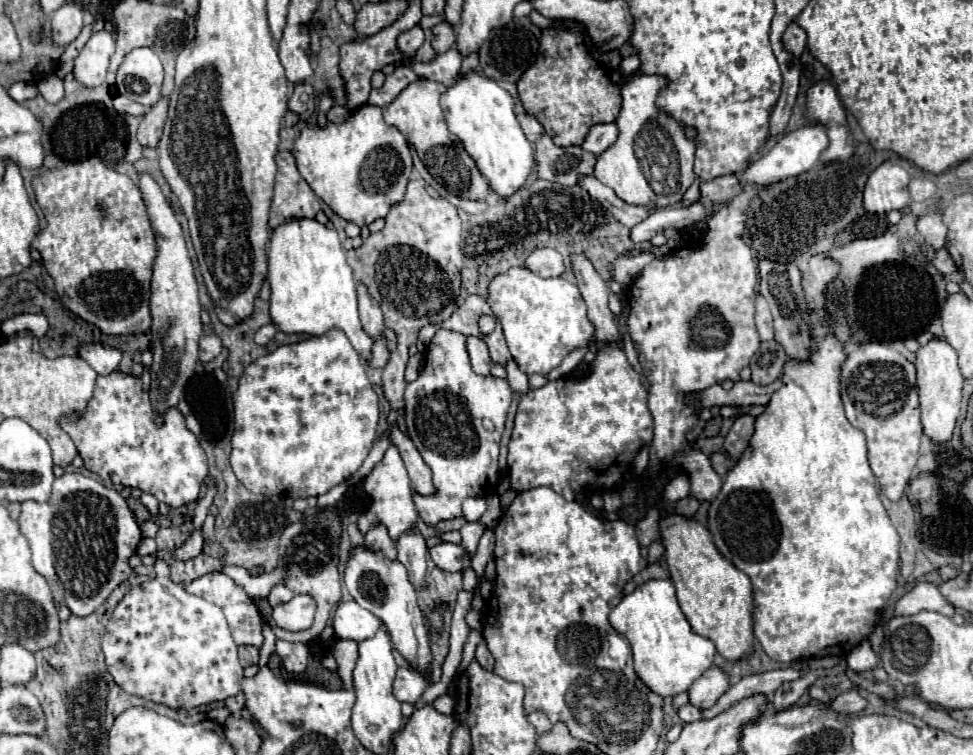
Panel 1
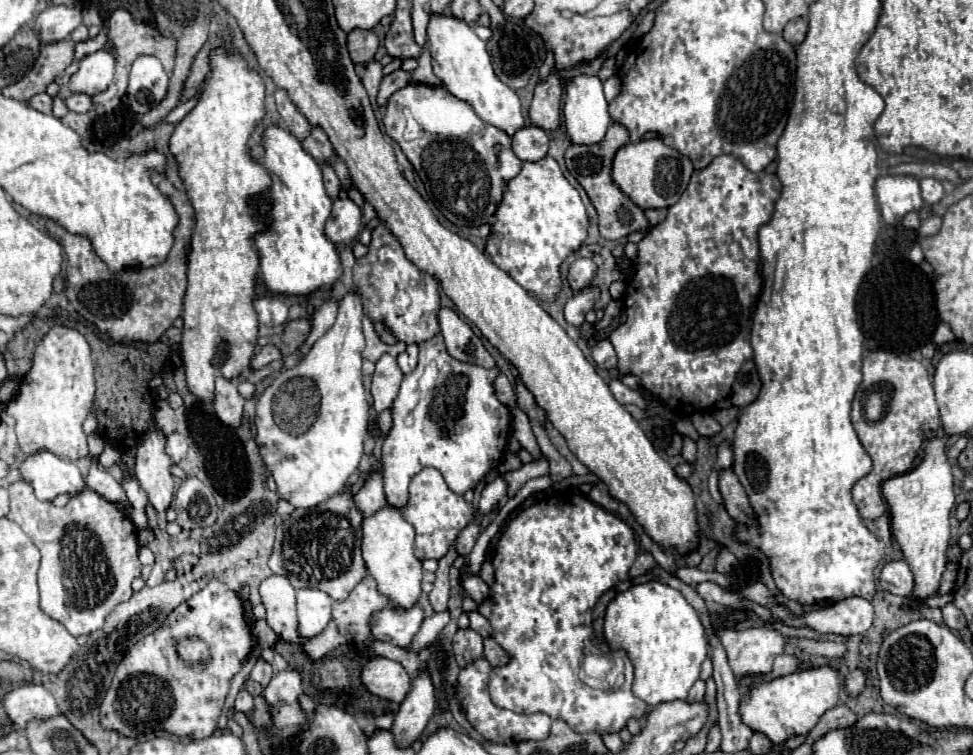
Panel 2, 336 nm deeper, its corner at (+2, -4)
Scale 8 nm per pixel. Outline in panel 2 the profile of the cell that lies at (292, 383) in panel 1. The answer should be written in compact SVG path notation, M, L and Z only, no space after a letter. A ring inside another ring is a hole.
M352 288L340 302L336 324L314 344L314 348L296 368L280 372L256 402L256 444L260 446L260 454L276 480L280 498L288 500L294 508L314 508L320 502L338 494L338 490L346 484L348 476L358 470L360 458L364 454L370 404L366 400L360 372L360 352L364 350L364 336L360 324L362 316L362 298Z

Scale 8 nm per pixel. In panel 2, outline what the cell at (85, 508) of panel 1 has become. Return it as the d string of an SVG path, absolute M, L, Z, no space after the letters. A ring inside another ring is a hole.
M18 480L10 484L10 512L6 514L8 520L16 522L38 546L42 554L42 564L38 572L38 586L40 586L40 608L50 618L58 620L72 636L92 634L100 630L106 622L106 616L122 602L130 600L132 596L132 580L140 576L142 564L138 560L138 538L132 520L116 508L116 504L104 500L98 492L86 490L80 496L68 500L66 506L56 508L48 500L38 500L30 482Z

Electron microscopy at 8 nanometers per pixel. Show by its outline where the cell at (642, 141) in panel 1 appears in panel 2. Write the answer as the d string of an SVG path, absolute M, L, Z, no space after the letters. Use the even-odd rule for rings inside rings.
M638 140L624 144L616 156L612 166L614 182L626 192L634 204L638 204L642 210L646 208L668 208L678 202L682 192L686 190L686 184L692 176L692 162L684 158L678 150L666 146L662 140Z

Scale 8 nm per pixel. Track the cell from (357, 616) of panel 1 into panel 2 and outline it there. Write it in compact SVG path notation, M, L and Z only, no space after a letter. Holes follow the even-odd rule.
M414 606L410 612L394 612L394 608L384 608L372 620L372 634L376 640L408 648L422 626L422 620L424 612L420 606Z

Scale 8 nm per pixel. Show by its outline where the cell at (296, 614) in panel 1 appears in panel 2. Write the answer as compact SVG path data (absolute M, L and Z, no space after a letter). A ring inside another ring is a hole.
M314 588L298 590L298 630L300 636L316 636L320 634L330 622L332 598Z

